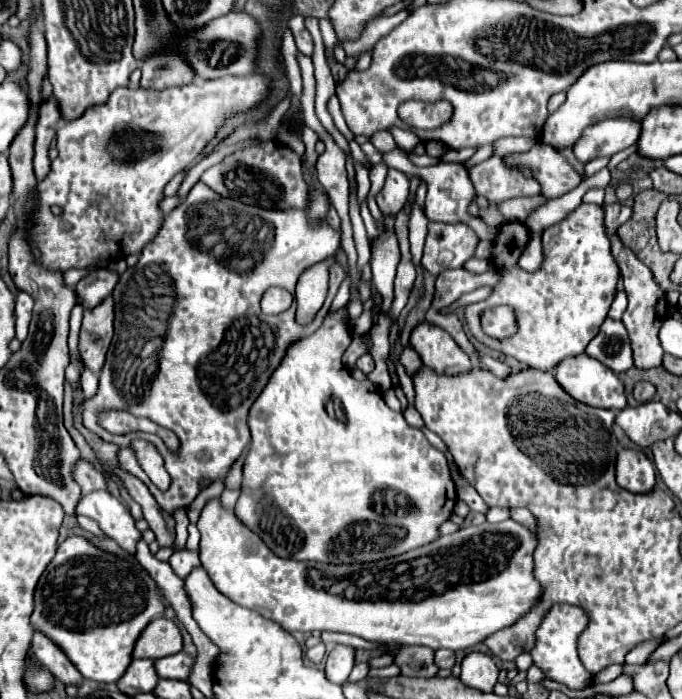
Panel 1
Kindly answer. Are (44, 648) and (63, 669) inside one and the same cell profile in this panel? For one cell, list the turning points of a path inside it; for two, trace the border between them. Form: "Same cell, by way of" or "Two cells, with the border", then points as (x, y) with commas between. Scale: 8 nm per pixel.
Same cell, by way of (50, 661)

